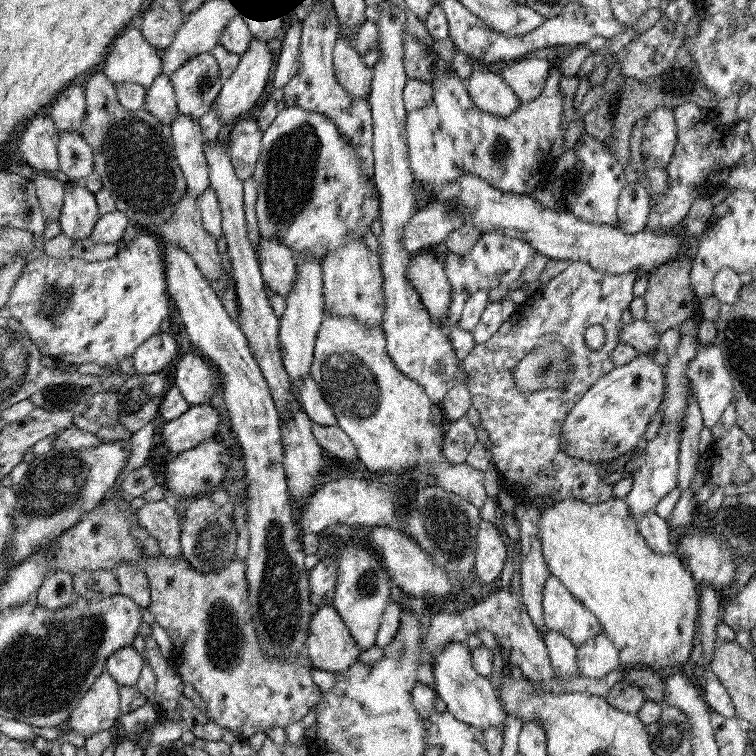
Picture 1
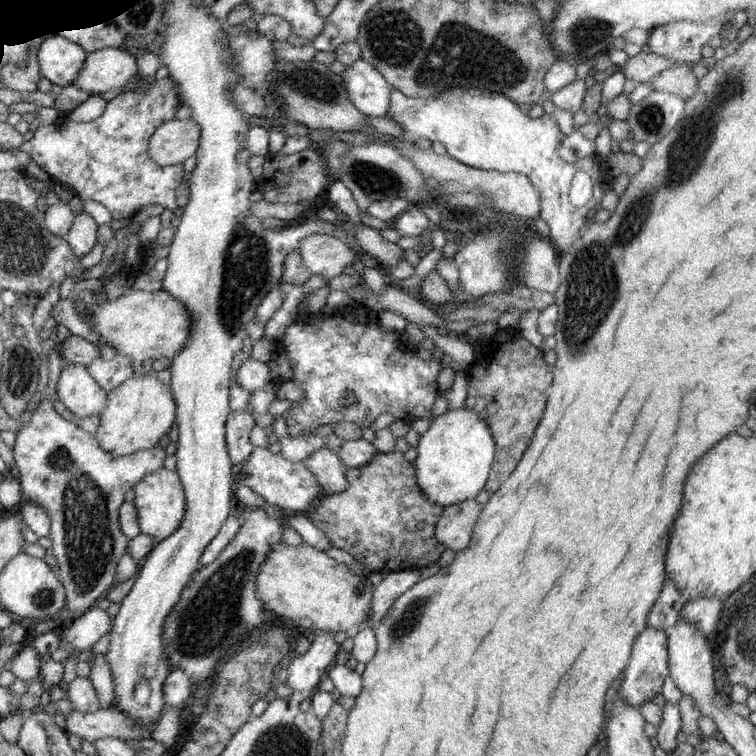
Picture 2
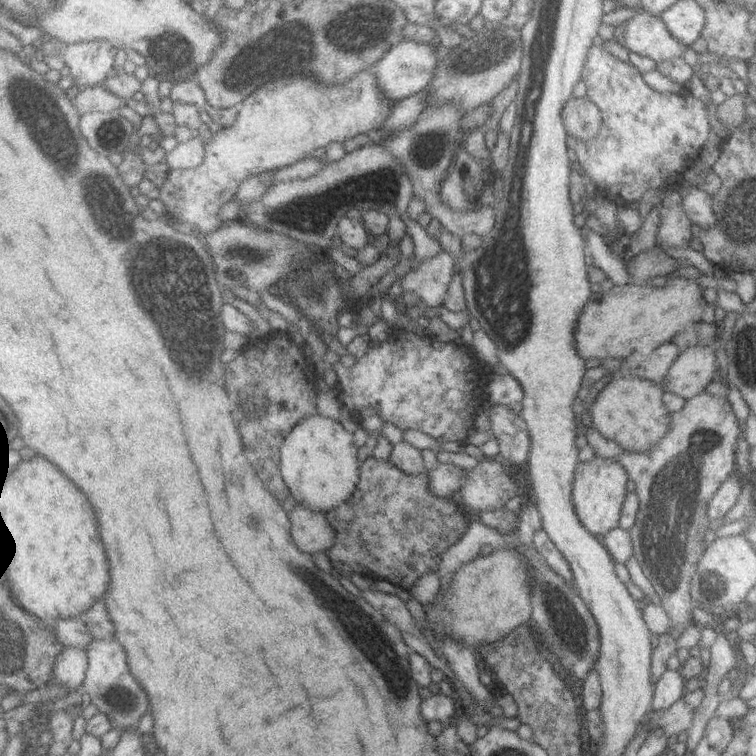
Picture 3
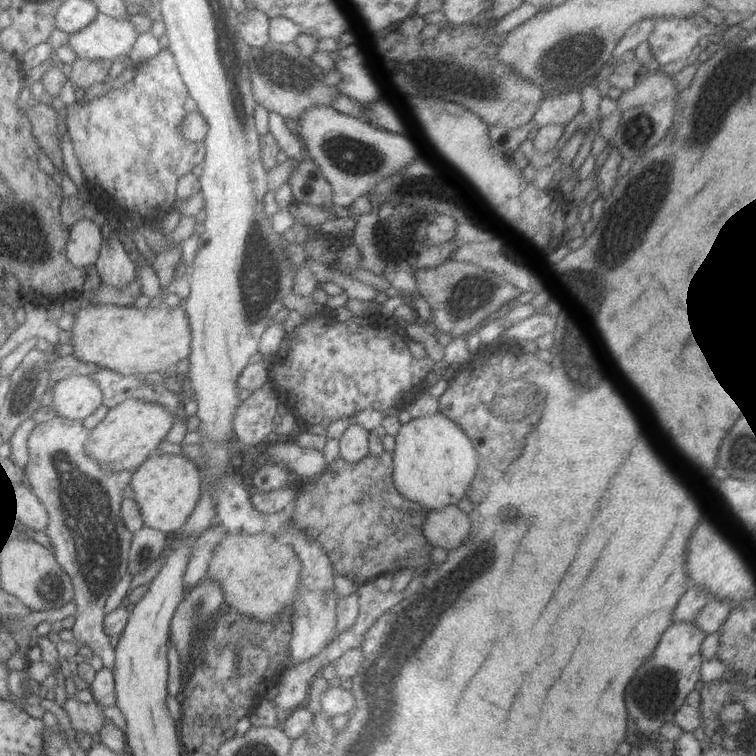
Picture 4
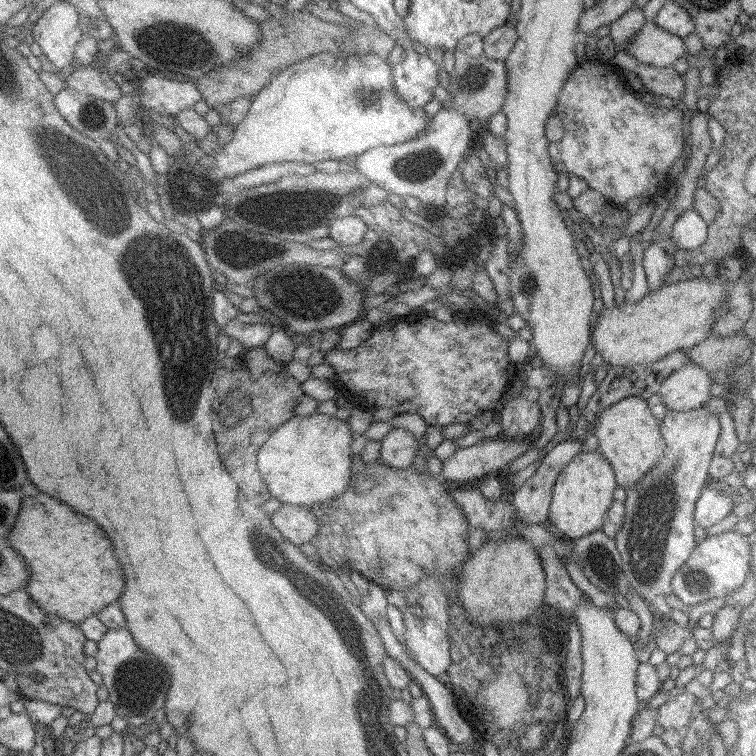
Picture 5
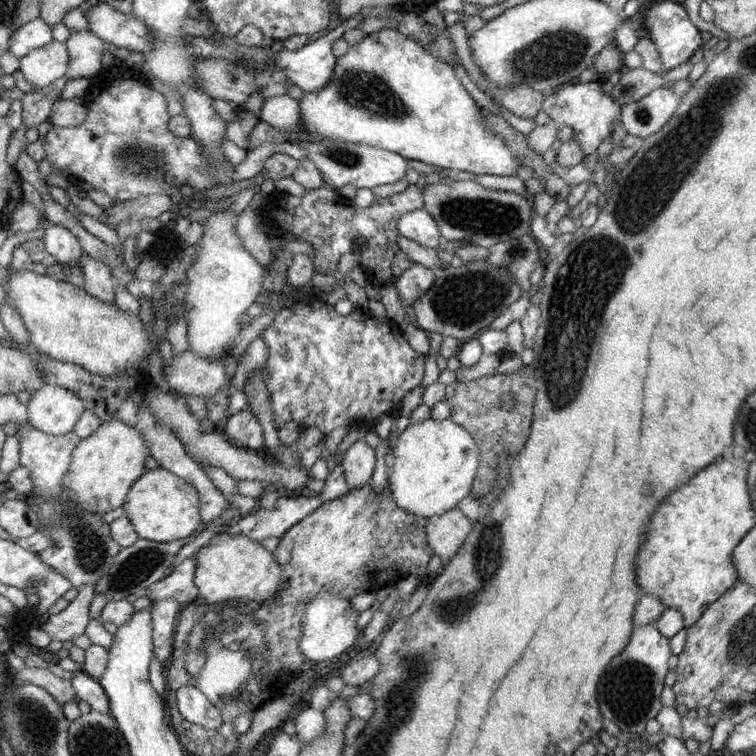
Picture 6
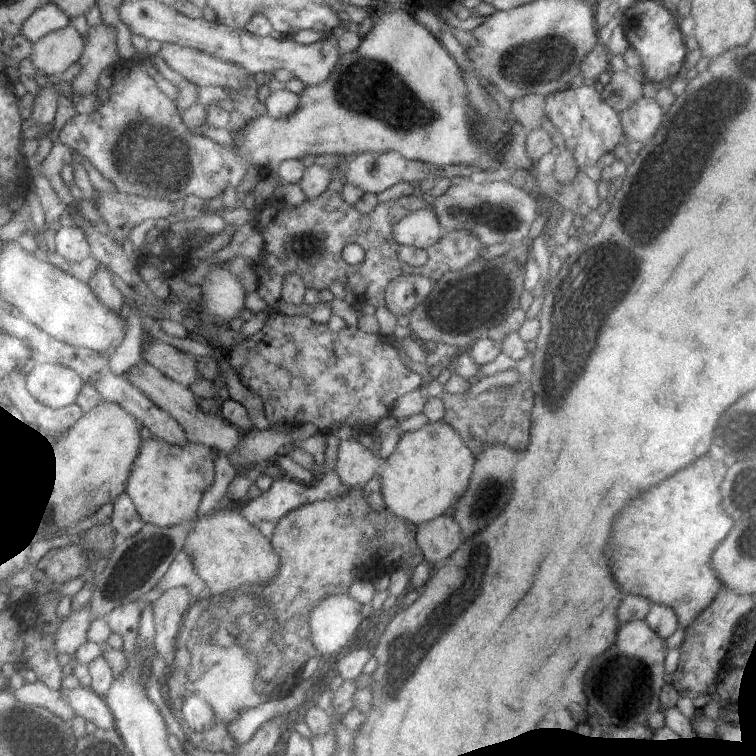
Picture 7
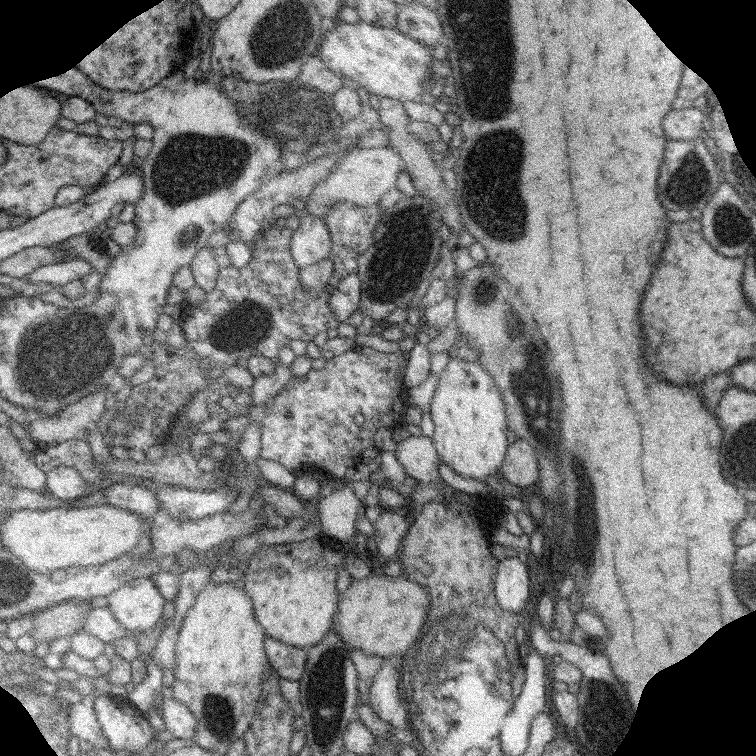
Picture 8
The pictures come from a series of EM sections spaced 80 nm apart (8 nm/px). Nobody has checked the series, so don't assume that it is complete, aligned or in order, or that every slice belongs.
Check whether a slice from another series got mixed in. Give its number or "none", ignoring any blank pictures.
1

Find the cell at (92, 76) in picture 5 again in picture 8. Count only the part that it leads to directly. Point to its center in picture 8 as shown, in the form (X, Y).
(377, 10)

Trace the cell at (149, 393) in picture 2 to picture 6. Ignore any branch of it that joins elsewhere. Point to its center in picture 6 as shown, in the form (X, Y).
(106, 466)

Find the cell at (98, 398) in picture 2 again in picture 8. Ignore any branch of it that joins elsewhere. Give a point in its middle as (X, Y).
(140, 606)

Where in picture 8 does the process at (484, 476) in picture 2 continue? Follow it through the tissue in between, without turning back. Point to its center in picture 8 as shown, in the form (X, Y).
(469, 413)

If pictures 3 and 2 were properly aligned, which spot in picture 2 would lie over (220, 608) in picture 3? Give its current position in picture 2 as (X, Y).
(541, 600)

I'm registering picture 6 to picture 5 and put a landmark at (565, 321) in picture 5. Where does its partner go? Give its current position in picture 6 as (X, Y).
(209, 313)

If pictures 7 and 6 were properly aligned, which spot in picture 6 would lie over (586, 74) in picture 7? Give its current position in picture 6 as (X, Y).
(588, 71)

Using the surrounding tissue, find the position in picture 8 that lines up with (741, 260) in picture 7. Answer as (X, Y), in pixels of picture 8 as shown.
(585, 70)

